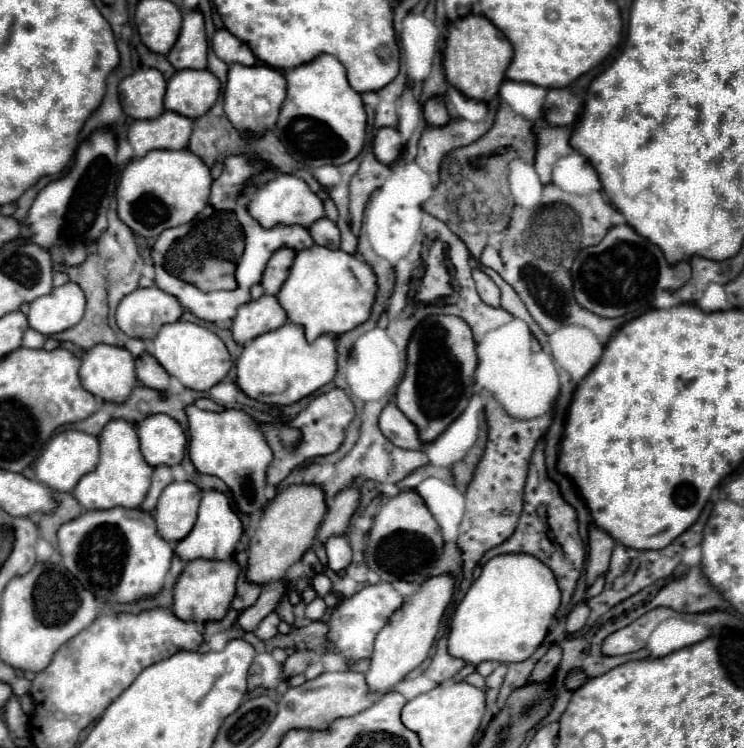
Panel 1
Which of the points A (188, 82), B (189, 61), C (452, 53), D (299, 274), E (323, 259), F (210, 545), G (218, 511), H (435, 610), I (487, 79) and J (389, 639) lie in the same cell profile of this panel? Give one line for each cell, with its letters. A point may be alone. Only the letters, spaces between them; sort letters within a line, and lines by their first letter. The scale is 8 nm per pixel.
A
B
C I
D E
F G
H J

